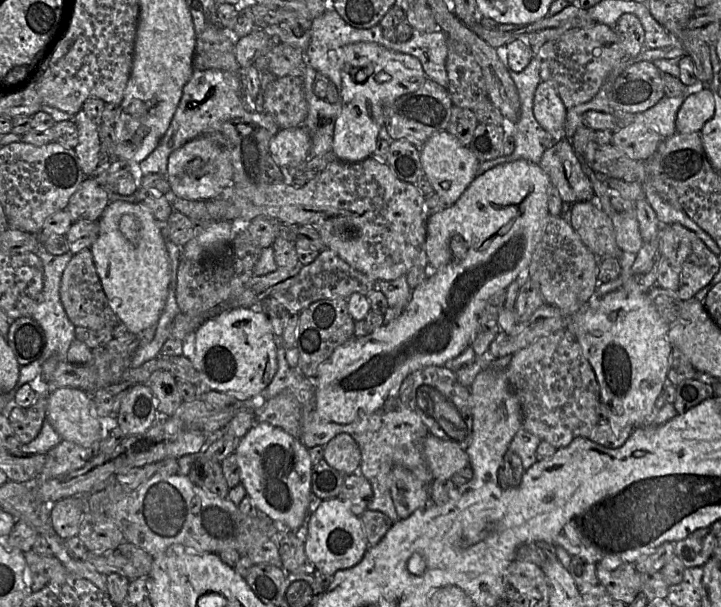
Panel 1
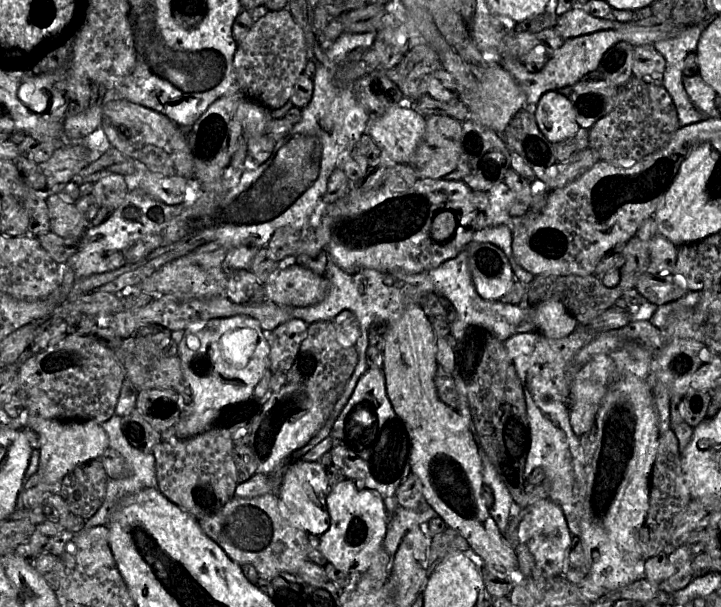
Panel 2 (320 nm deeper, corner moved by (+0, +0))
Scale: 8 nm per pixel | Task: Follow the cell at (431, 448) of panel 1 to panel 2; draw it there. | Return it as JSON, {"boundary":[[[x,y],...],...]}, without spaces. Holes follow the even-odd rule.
{"boundary":[[[407,304],[398,318],[388,321],[383,373],[388,398],[411,437],[411,472],[421,481],[425,501],[449,528],[467,540],[485,565],[506,574],[518,574],[513,544],[495,524],[482,496],[482,462],[474,435],[457,410],[443,403],[437,394],[436,353],[430,319],[419,304]]]}

